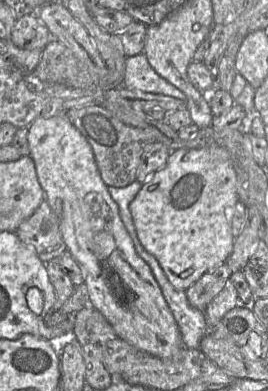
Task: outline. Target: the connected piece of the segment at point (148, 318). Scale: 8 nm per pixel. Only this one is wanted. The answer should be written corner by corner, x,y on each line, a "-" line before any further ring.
65,113
50,118
37,118
27,129
30,157
35,164
44,200
59,220
66,250
82,270
89,305
110,323
117,338
127,342
137,351
161,359
172,358
185,347
180,330
151,269
135,251
120,218
118,205
111,198
108,186
101,178
91,145

